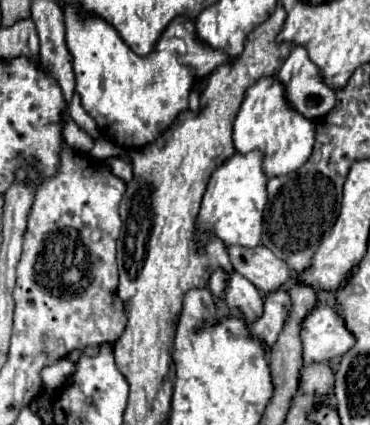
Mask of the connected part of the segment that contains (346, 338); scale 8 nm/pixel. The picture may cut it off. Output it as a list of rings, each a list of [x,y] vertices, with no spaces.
[[[316,306],[302,322],[304,362],[324,362],[344,356],[354,344],[354,334],[346,328],[336,306]]]

